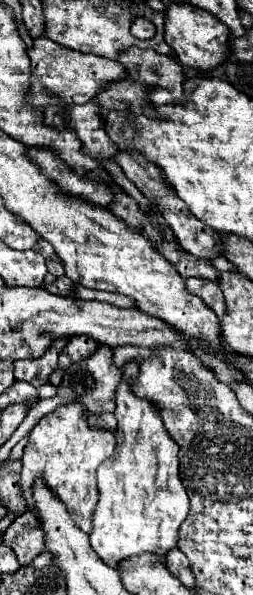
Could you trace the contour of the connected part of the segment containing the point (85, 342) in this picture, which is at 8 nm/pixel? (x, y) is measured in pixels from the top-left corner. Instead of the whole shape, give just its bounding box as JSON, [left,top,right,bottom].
[60,336,96,368]

